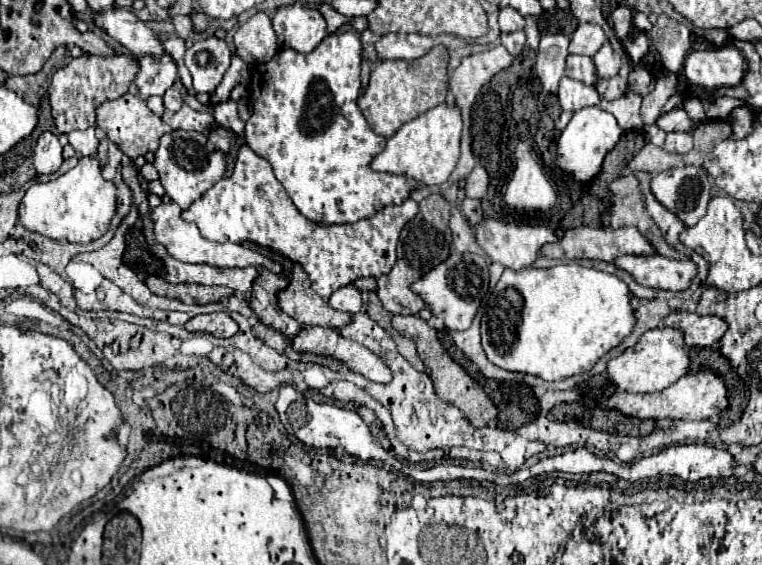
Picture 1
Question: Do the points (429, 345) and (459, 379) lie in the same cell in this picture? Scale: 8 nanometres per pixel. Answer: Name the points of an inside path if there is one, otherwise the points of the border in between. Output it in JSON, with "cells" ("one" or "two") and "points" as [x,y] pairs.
{"cells":"one","points":[[443,362]]}

